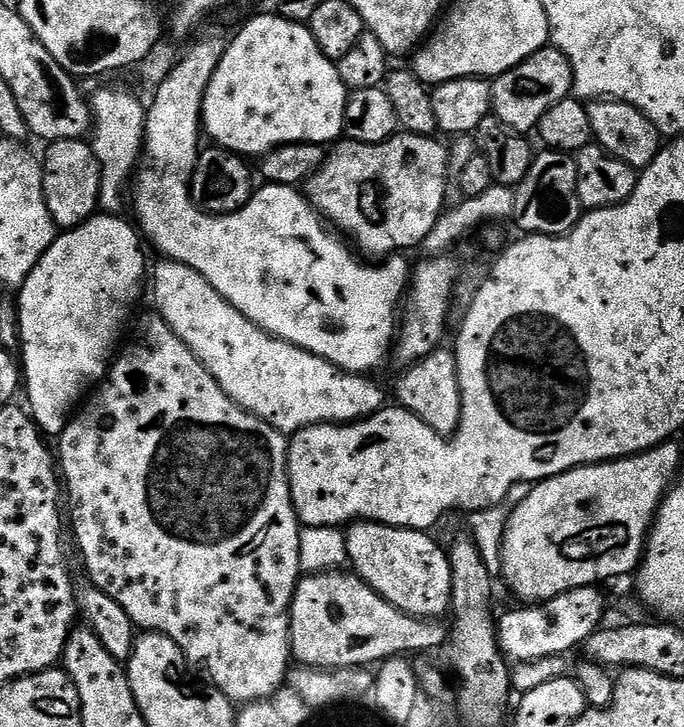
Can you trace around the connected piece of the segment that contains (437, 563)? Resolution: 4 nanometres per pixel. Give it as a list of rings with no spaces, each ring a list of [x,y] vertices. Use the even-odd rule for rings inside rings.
[[[356,522],[347,529],[346,546],[348,561],[359,576],[386,602],[411,616],[421,618],[440,618],[449,611],[452,602],[452,571],[448,553],[431,540],[428,532],[415,532],[412,528],[395,528],[389,524],[375,522]]]

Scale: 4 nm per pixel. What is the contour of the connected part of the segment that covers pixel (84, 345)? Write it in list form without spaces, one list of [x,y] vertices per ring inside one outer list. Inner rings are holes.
[[[96,214],[76,228],[61,231],[46,254],[42,254],[38,266],[34,266],[26,282],[18,289],[18,356],[22,361],[22,388],[26,396],[28,392],[27,411],[45,437],[59,438],[77,405],[107,377],[114,360],[112,351],[115,350],[116,343],[117,348],[121,343],[120,331],[144,288],[141,233],[131,223],[128,225],[120,218],[116,214]]]

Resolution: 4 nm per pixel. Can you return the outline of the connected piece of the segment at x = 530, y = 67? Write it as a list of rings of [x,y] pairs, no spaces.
[[[545,46],[542,50],[530,54],[530,58],[523,60],[516,68],[495,77],[491,86],[491,115],[497,116],[511,132],[532,134],[539,129],[542,114],[546,114],[550,106],[558,106],[558,102],[573,95],[572,67],[562,50]]]

